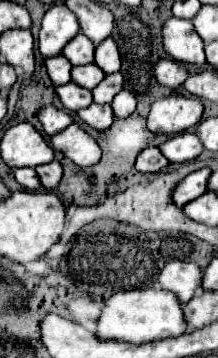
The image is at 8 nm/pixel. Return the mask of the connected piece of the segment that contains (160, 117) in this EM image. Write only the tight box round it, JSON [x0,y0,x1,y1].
[148,95,202,135]

